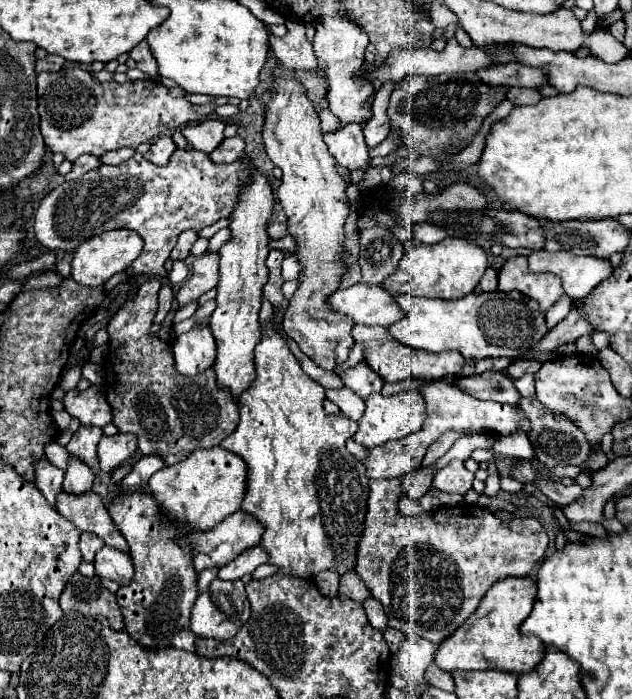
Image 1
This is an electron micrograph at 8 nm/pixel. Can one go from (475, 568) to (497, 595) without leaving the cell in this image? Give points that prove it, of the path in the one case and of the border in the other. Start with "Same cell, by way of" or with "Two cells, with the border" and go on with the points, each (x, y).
Two cells, with the border (456, 631), (476, 612), (480, 600), (492, 587), (492, 584), (504, 578), (529, 576)

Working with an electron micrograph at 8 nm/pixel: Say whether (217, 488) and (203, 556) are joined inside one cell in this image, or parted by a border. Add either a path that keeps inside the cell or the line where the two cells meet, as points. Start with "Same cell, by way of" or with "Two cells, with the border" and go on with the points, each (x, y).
Two cells, with the border (194, 530), (198, 532), (212, 530), (230, 514), (239, 512), (241, 509)

